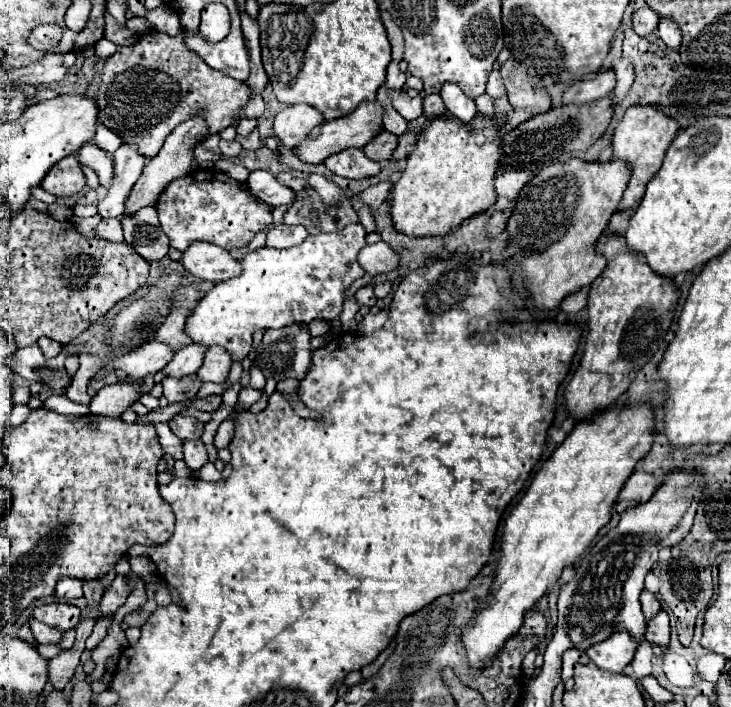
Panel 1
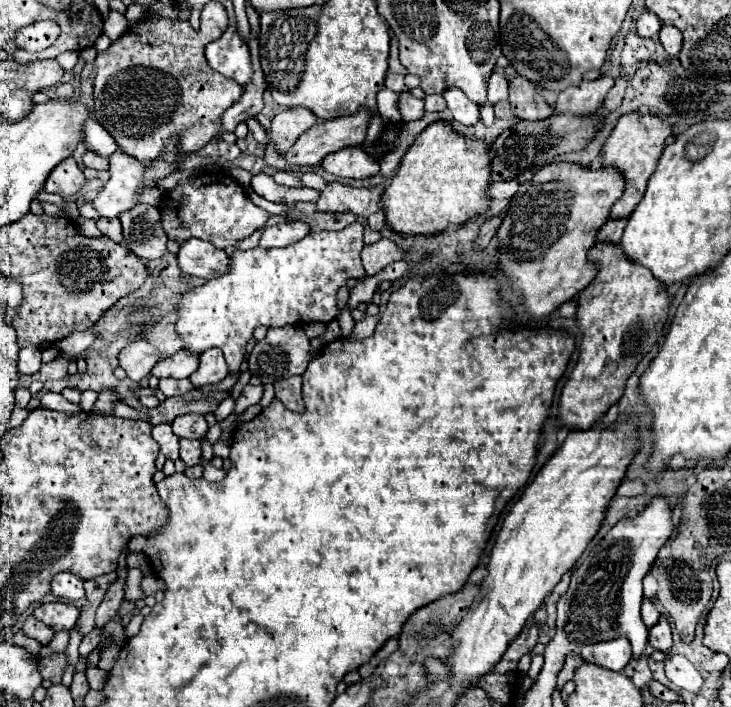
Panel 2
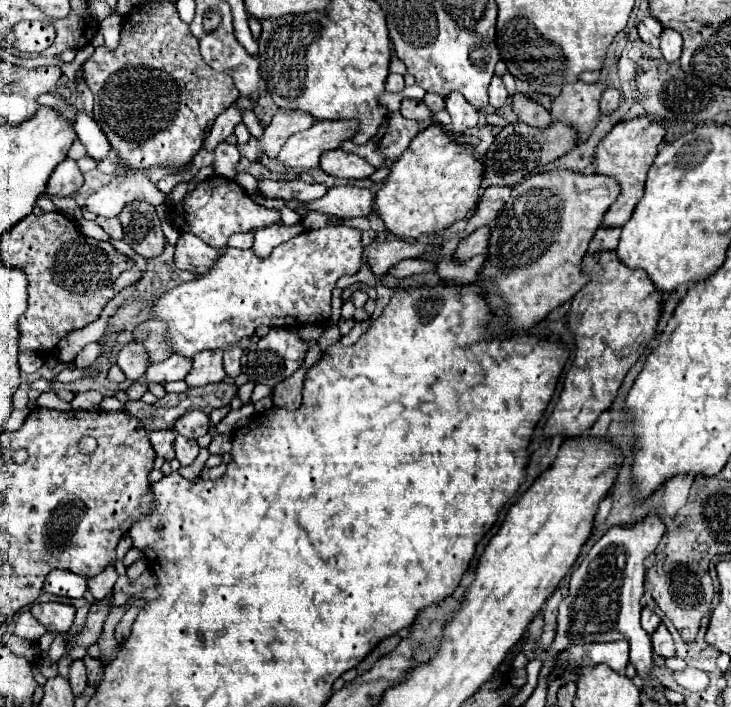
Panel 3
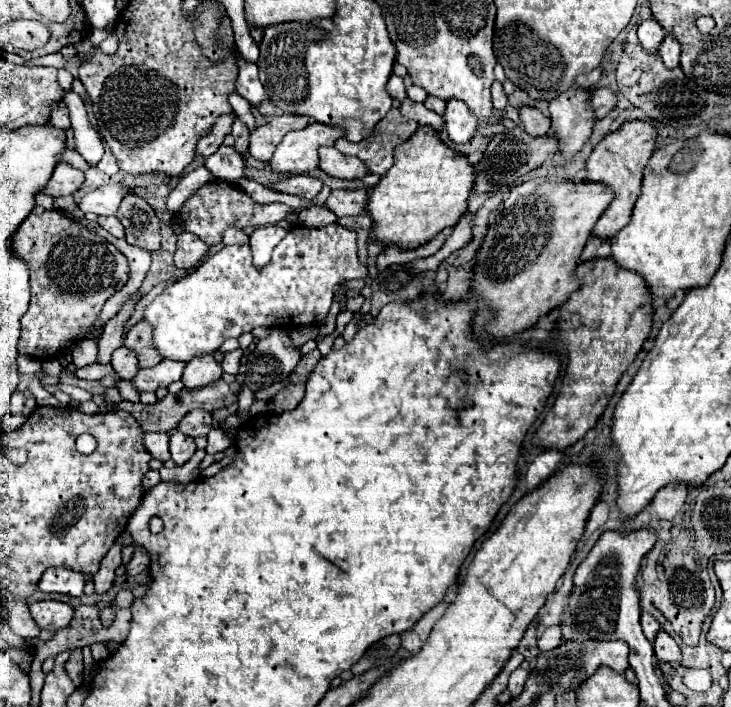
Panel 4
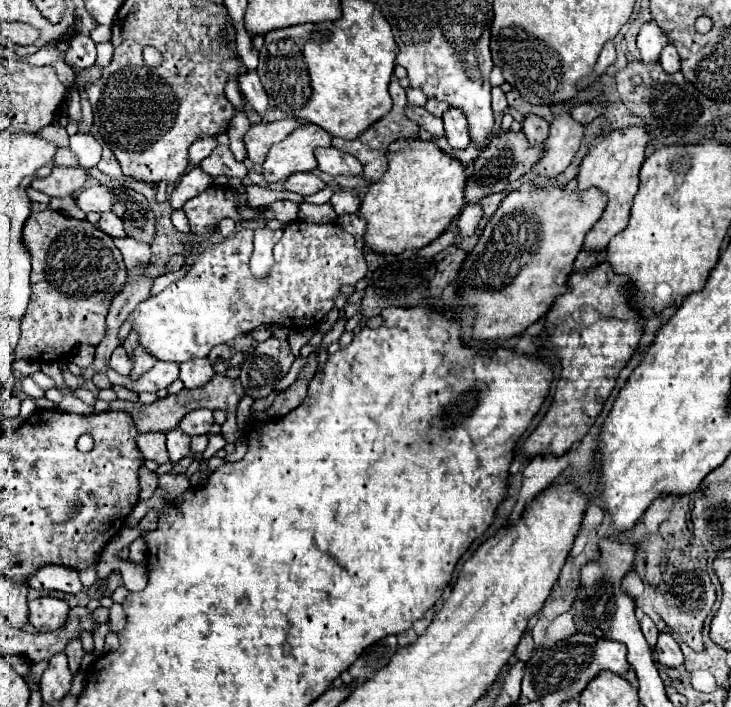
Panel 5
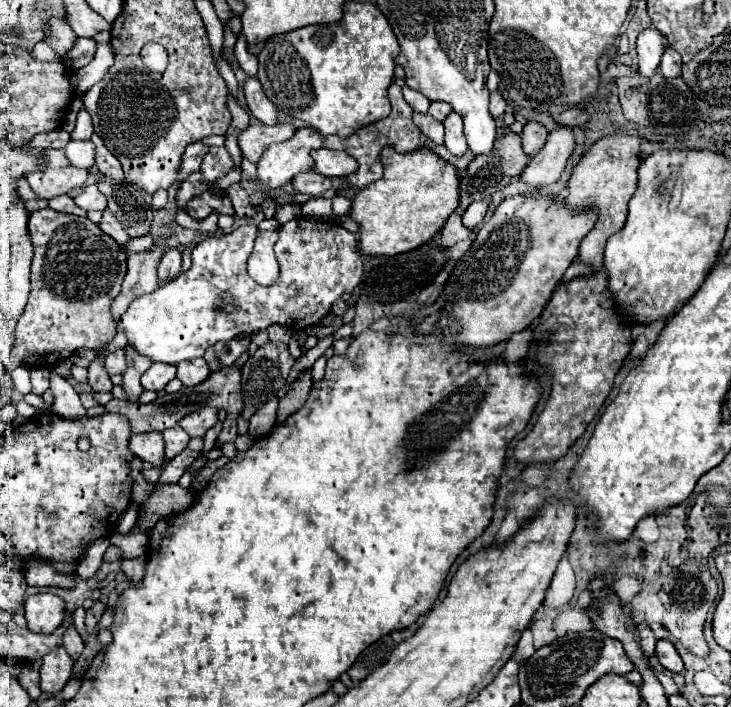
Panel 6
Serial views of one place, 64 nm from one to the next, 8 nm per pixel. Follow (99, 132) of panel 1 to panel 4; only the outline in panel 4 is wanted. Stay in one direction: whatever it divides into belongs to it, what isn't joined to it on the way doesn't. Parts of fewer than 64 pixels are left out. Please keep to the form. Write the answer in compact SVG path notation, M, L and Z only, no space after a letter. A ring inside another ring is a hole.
M68 90L62 102L66 104L70 113L71 128L74 130L74 150L90 166L96 166L104 154L104 146L98 132L88 122L88 113L84 108L82 98L74 90Z

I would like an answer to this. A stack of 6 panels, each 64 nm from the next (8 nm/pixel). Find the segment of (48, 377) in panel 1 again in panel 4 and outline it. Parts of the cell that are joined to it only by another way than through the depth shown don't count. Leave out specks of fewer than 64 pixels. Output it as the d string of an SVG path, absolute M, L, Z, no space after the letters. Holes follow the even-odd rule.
M18 356L18 372L20 374L40 372L40 360L32 360L30 356Z

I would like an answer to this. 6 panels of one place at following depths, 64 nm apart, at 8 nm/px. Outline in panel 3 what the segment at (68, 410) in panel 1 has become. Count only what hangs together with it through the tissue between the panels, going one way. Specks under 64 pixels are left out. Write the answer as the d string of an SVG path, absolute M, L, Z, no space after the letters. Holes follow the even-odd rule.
M42 392L36 398L36 406L46 406L46 408L54 408L54 410L70 410L70 404L60 400L56 396L56 392Z

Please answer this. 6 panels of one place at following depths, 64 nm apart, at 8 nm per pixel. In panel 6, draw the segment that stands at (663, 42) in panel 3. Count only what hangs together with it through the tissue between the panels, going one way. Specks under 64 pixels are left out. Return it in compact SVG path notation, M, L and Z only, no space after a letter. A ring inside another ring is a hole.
M666 48L664 56L662 56L662 64L660 64L662 74L666 78L678 78L680 76L680 68L682 68L680 54L674 48Z

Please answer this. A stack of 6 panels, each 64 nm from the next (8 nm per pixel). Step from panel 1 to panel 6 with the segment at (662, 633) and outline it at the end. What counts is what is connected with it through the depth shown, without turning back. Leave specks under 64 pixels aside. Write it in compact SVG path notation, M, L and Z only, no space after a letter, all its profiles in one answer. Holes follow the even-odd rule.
M660 640L656 644L656 656L658 656L658 662L672 674L684 674L684 664L676 652L676 648L668 642L668 640Z

